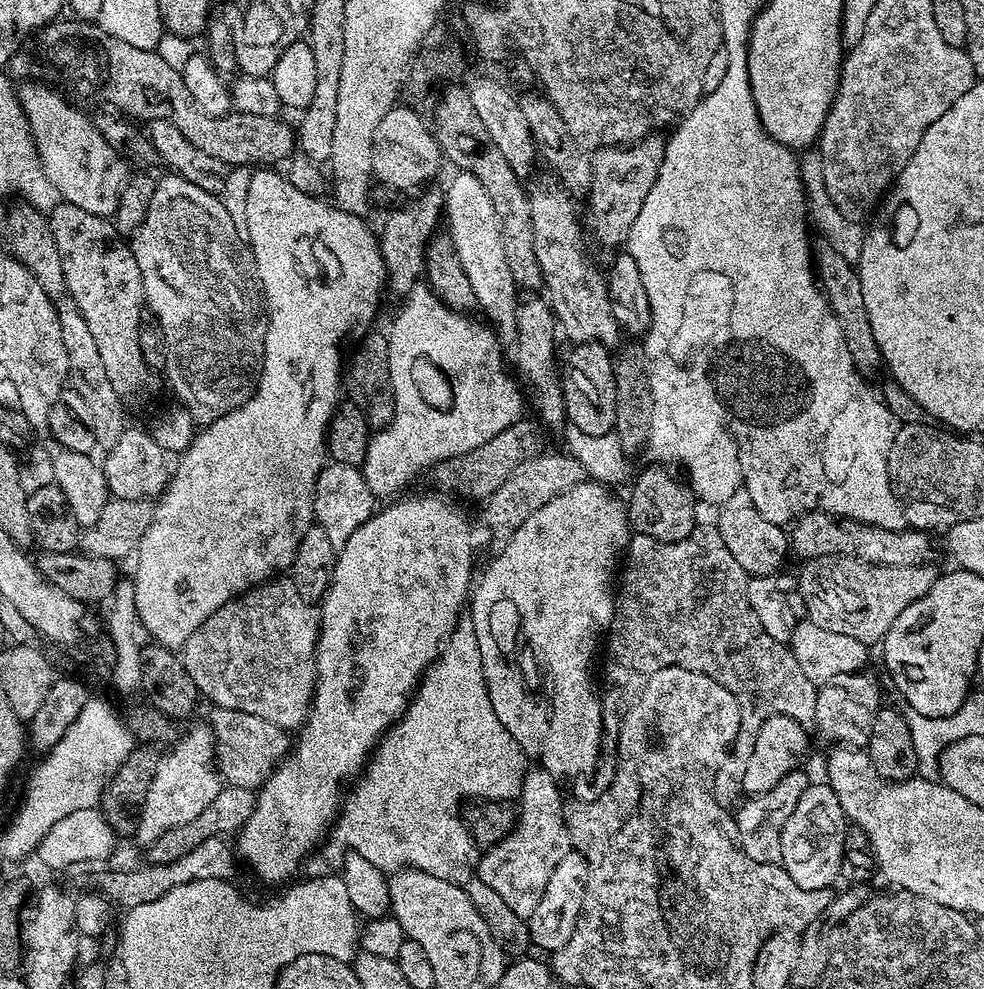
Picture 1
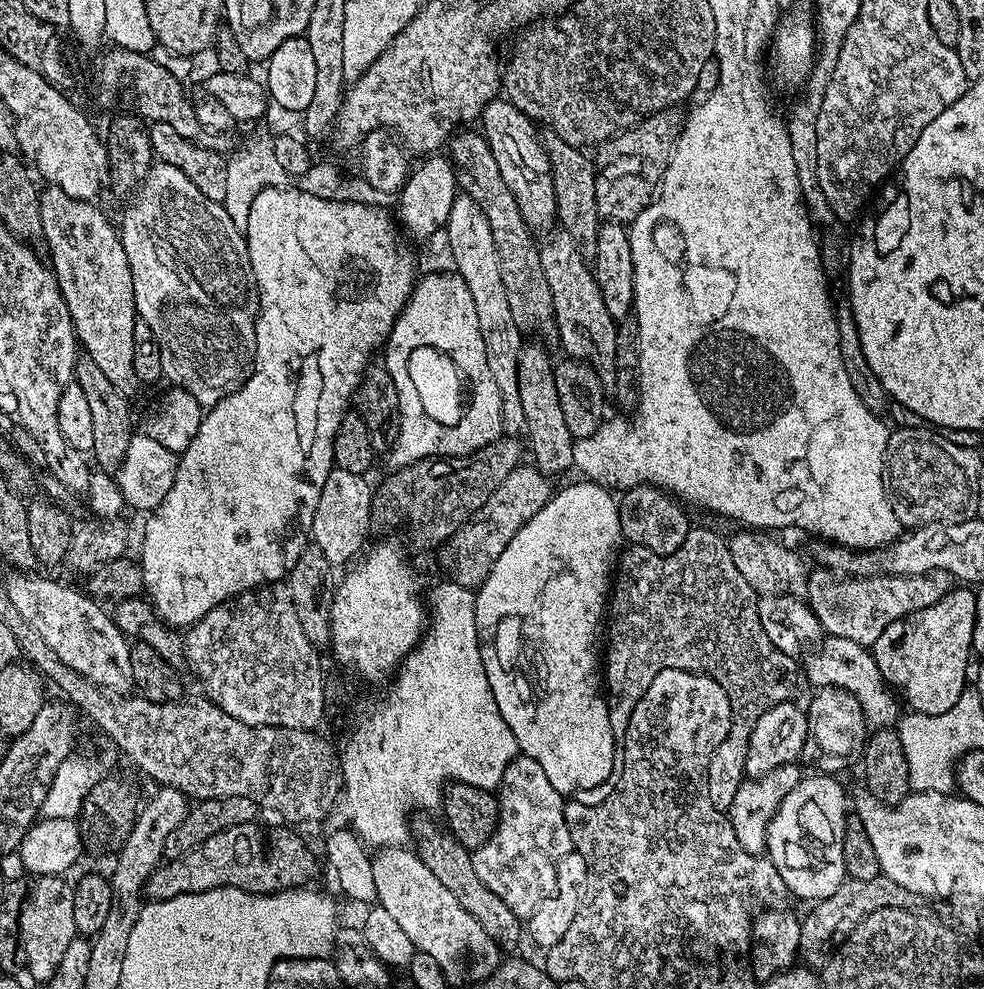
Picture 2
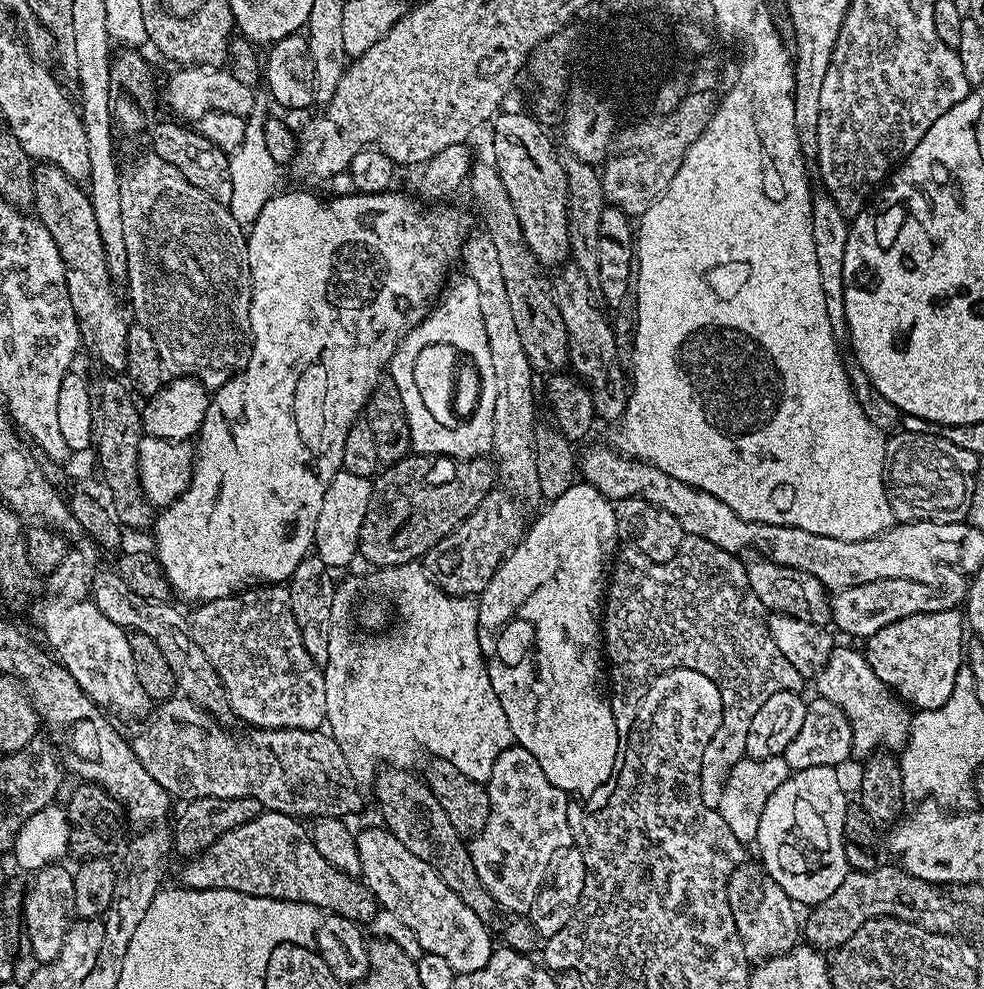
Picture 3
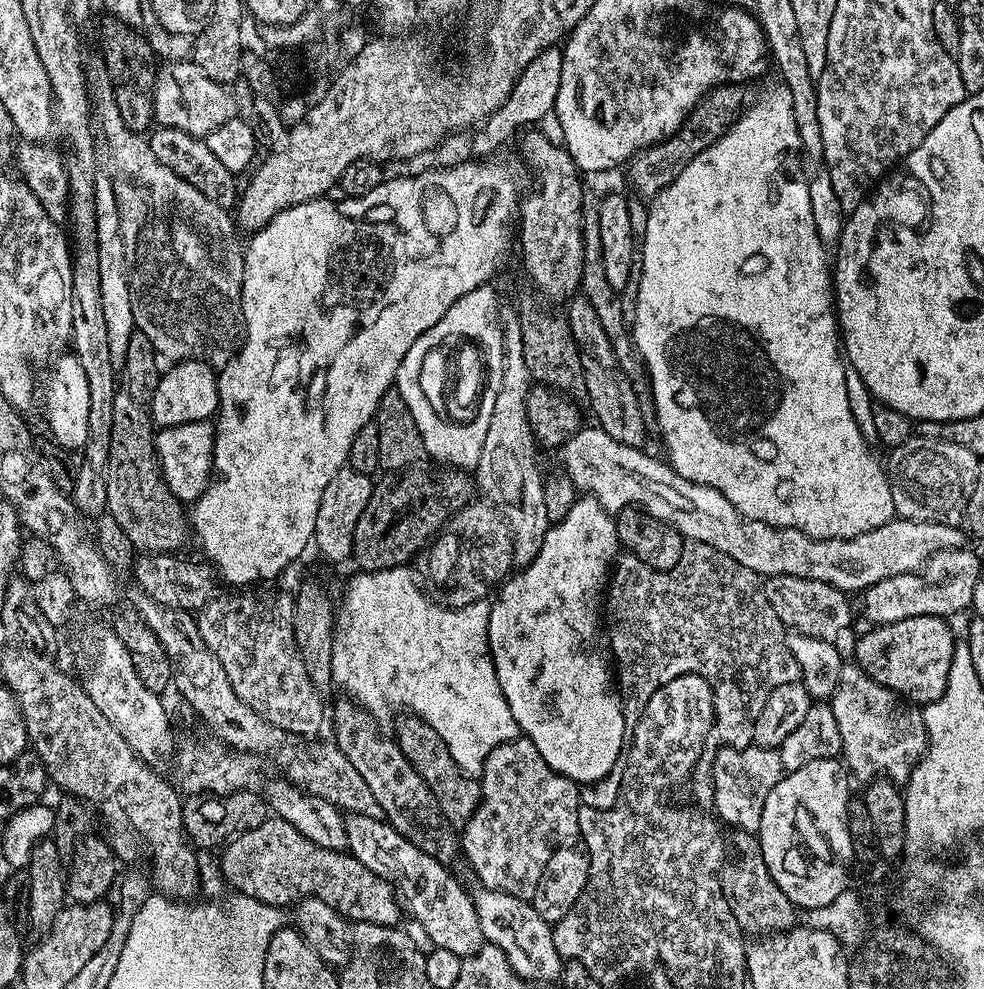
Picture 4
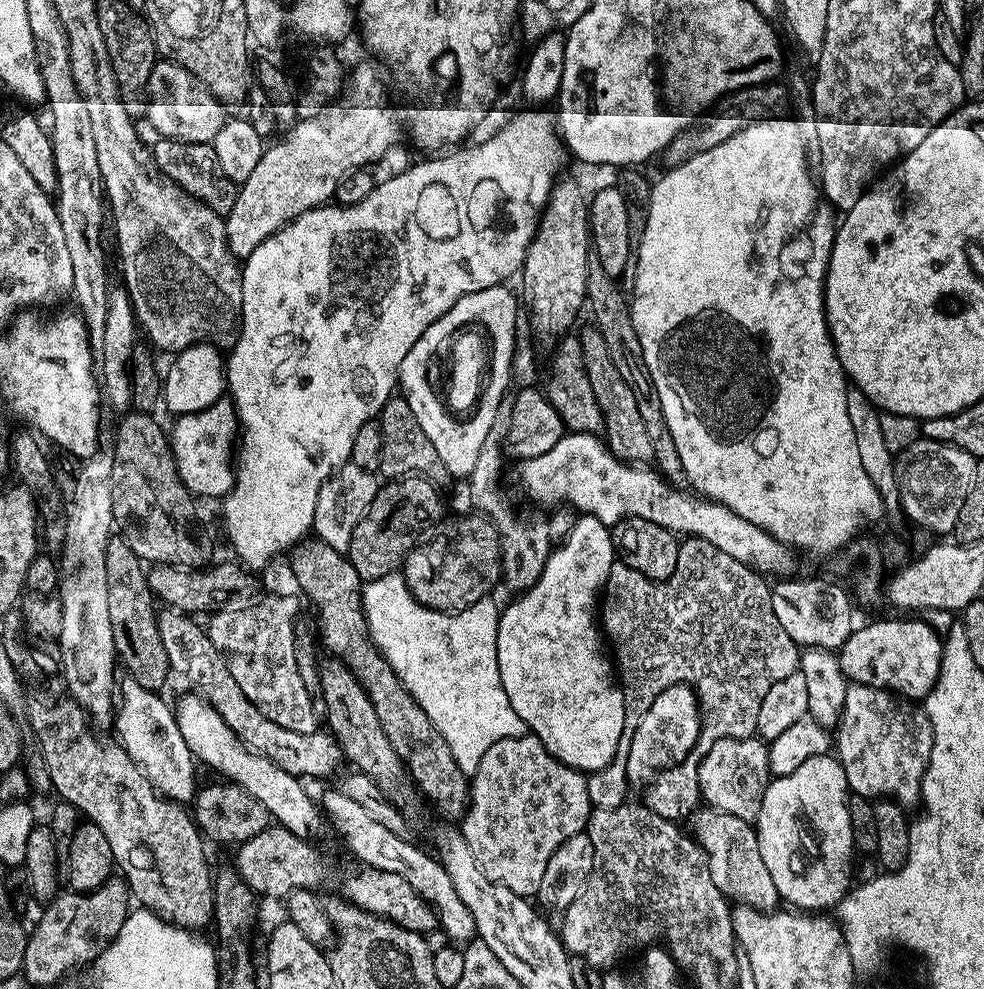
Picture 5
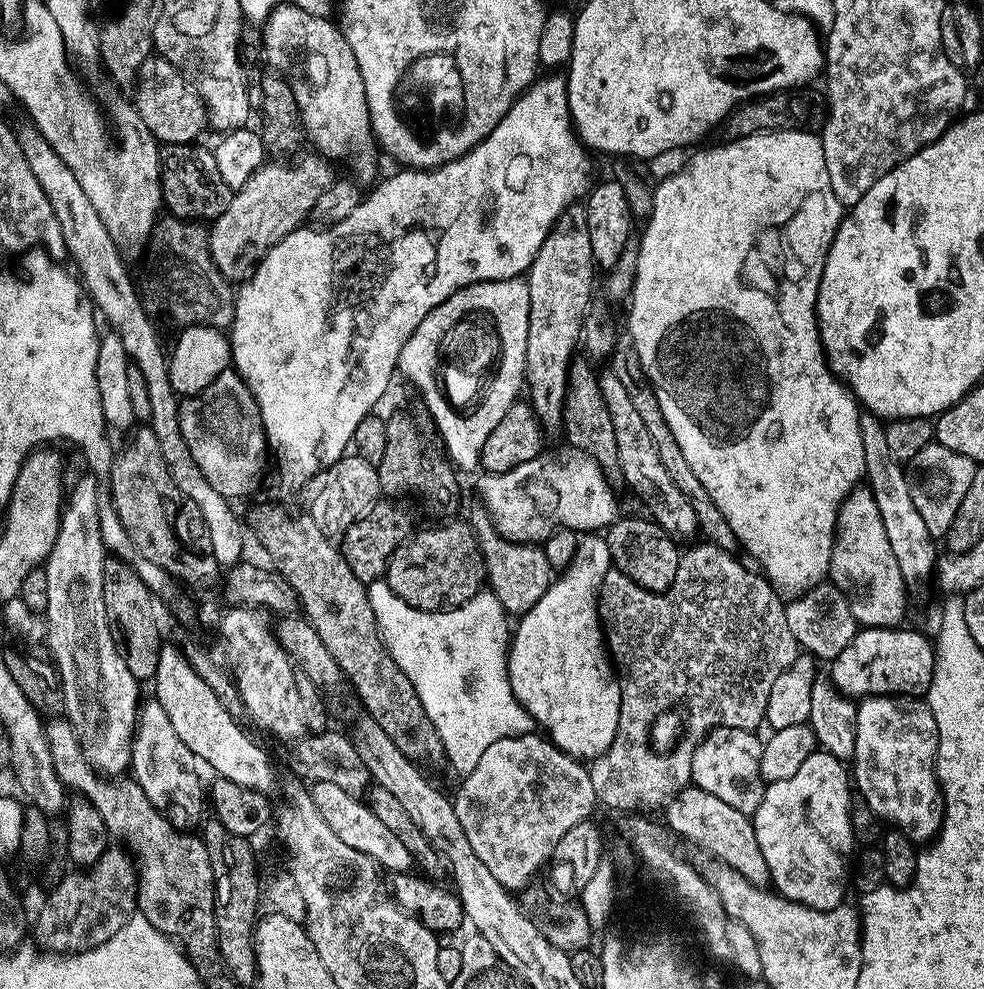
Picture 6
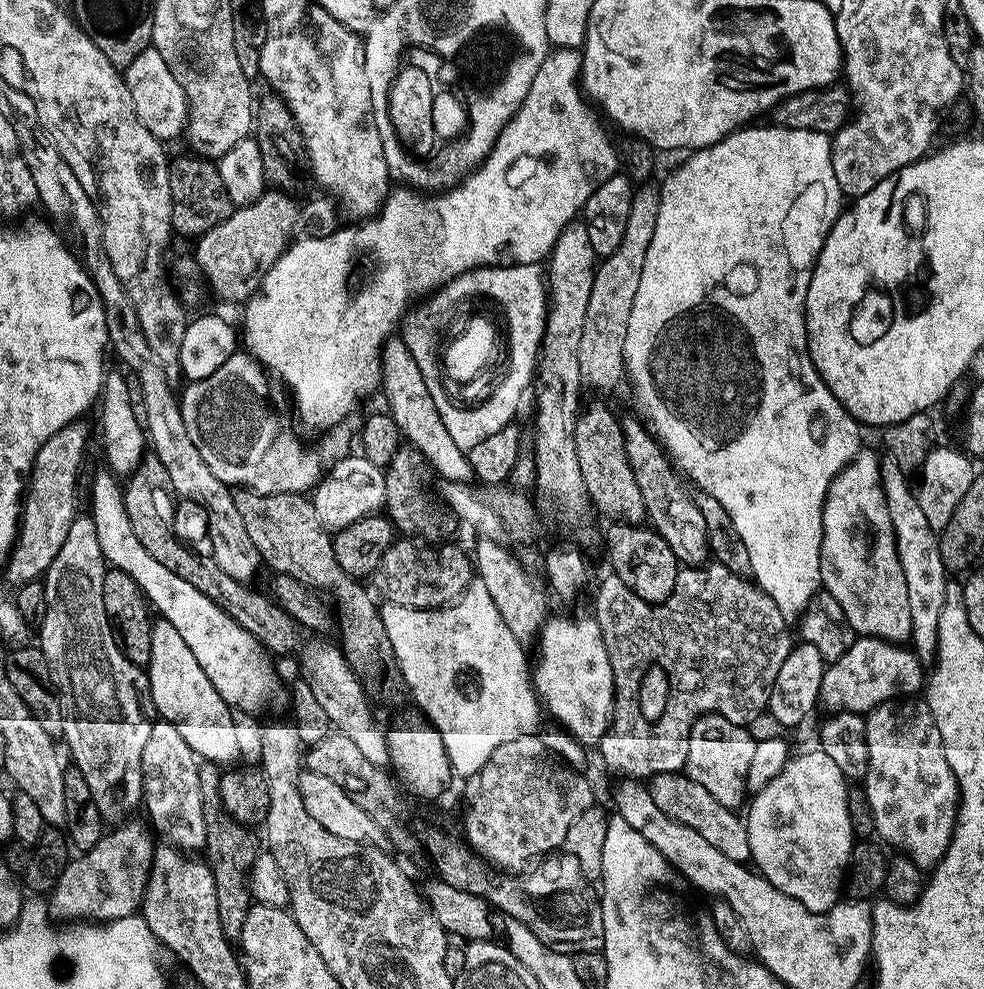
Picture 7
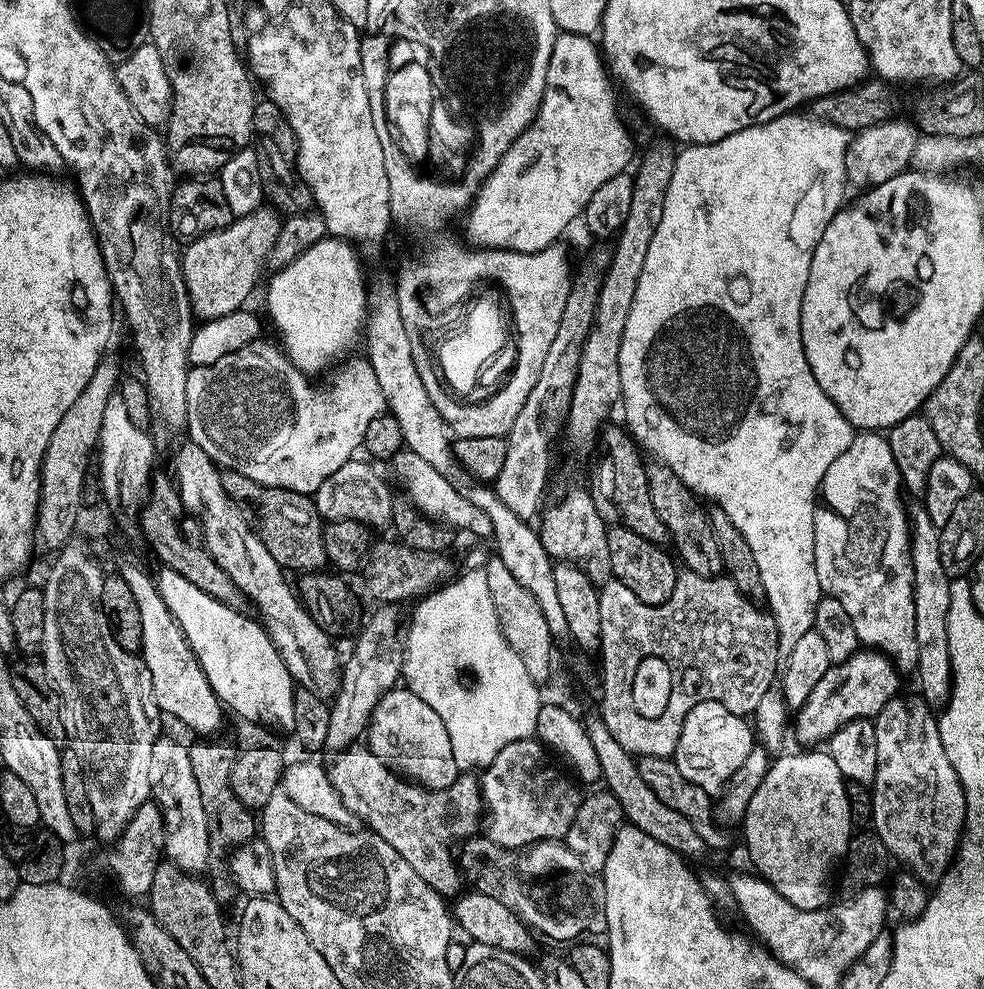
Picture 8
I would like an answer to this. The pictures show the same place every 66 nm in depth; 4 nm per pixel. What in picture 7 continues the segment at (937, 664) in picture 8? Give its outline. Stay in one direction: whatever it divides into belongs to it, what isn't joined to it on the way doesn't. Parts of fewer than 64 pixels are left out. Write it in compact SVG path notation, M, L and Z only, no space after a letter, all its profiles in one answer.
M891 458L880 460L880 485L886 498L886 510L890 510L890 522L894 526L898 562L902 562L902 575L906 577L906 598L912 623L910 647L921 664L928 666L936 659L938 621L942 619L942 606L946 604L950 573L942 562L940 537L930 530L930 522L926 522L926 513L919 508L913 485L908 485L908 480L909 477L900 469L898 462Z

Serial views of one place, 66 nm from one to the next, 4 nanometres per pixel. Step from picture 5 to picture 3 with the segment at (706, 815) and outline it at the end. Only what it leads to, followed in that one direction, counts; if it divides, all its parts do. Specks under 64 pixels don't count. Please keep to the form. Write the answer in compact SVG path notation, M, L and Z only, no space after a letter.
M755 867L737 871L728 881L728 901L746 950L746 958L749 962L763 962L797 947L802 936L802 924L799 919L796 921L798 908L786 890L770 879L763 867Z

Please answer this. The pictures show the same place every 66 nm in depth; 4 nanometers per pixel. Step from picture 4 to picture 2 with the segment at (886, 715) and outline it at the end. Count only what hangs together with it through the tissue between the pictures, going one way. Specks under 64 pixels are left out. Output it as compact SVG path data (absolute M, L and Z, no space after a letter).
M825 635L813 652L816 653L809 658L808 665L805 663L802 668L804 675L808 678L809 685L815 686L817 689L841 688L854 698L858 698L869 729L891 728L897 723L902 712L901 705L898 700L898 705L896 705L895 698L891 696L893 693L890 691L889 685L885 684L871 651L865 645L850 642L850 638Z

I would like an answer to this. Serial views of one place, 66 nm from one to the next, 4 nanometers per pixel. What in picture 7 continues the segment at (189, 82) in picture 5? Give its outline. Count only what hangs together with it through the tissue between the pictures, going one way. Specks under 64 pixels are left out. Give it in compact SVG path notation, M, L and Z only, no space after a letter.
M149 46L138 54L138 58L134 58L134 62L130 62L128 68L123 69L122 75L142 126L146 126L146 130L150 130L150 134L161 142L176 140L179 136L181 139L188 127L188 99L182 86L178 86L178 78L170 74L170 66L162 62L162 54Z

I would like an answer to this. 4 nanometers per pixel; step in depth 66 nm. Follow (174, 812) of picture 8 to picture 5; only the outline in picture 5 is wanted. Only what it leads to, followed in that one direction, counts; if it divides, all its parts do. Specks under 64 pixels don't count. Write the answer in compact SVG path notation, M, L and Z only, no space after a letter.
M131 678L118 684L118 707L114 712L119 743L123 744L128 757L146 774L161 796L169 800L188 802L198 791L196 784L197 763L178 728L175 711L160 697L159 691L138 686Z

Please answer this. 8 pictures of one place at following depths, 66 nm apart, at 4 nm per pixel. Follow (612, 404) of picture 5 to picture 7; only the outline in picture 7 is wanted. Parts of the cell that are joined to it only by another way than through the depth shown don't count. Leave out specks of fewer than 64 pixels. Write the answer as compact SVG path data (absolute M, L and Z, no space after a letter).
M632 416L623 417L620 420L620 429L624 435L626 458L634 474L634 482L638 482L638 490L642 490L647 523L666 542L666 546L674 550L681 565L703 565L710 556L705 519L691 500L691 491L687 487L684 489L685 481L678 475L667 451L655 435L637 420Z

